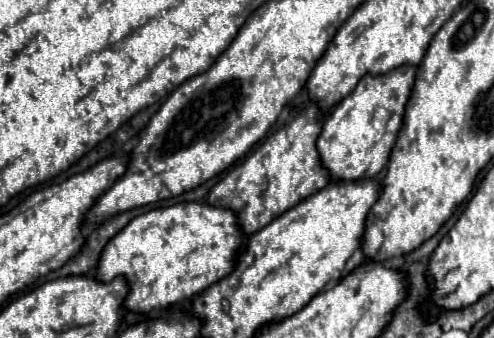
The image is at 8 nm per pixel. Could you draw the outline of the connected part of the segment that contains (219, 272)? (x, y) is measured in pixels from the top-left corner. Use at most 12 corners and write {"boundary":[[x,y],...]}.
{"boundary":[[194,202],[130,220],[94,278],[160,312],[232,272],[234,212]]}

